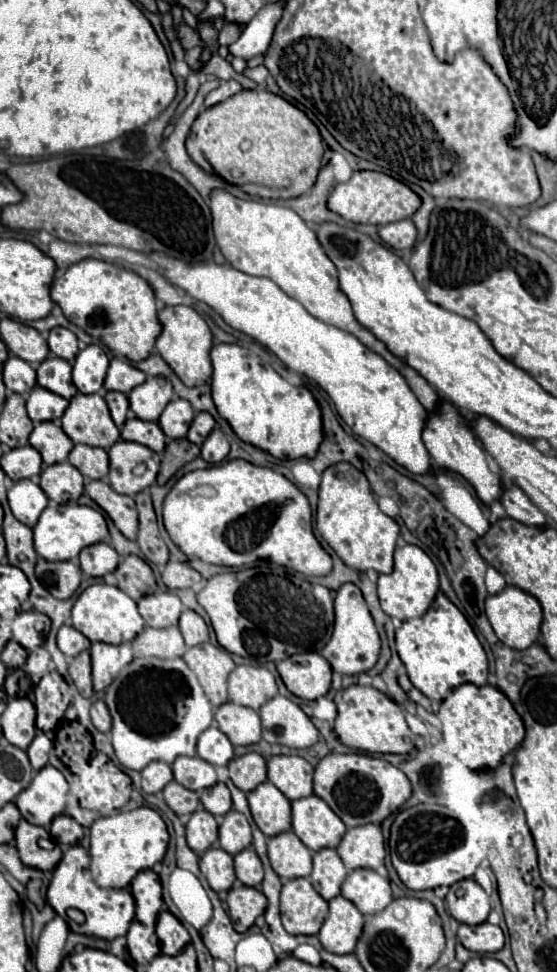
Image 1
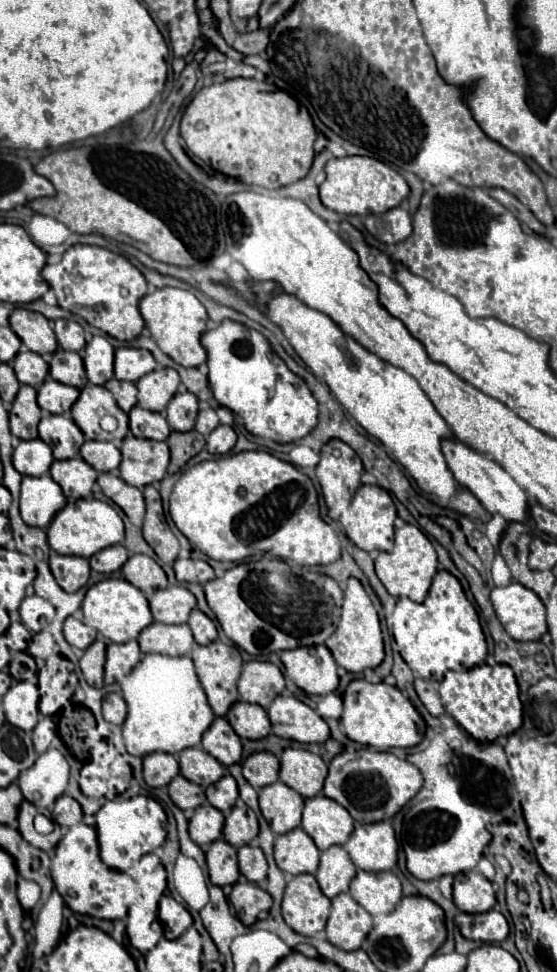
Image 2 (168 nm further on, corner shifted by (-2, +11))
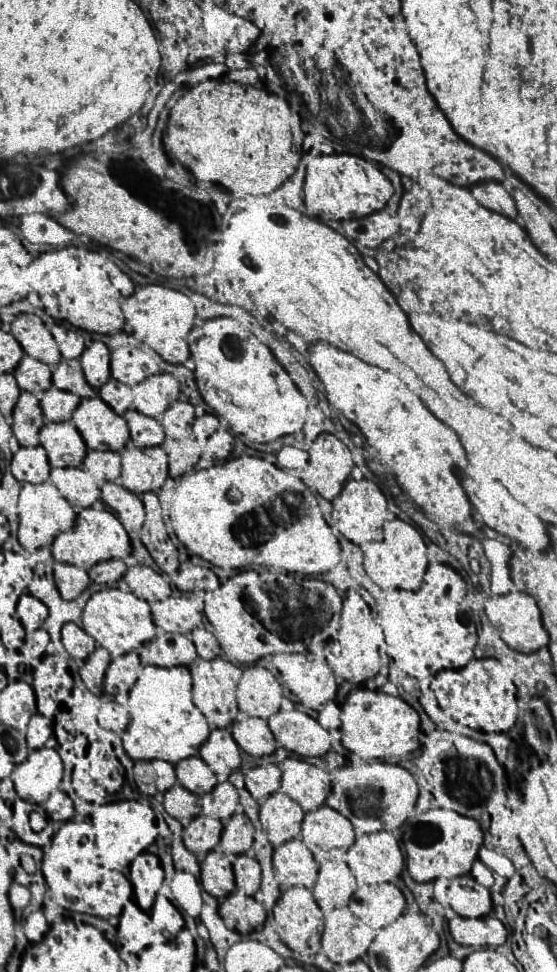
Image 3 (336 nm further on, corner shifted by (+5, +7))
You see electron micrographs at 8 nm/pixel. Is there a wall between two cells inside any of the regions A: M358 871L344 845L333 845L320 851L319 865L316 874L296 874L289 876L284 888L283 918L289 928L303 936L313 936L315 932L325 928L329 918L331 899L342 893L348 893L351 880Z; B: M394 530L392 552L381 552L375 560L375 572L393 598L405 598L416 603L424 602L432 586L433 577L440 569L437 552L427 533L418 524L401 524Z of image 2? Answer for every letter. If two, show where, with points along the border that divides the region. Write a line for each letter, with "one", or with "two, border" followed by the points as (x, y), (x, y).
A: two, border (314, 875), (320, 889), (330, 899)
B: one

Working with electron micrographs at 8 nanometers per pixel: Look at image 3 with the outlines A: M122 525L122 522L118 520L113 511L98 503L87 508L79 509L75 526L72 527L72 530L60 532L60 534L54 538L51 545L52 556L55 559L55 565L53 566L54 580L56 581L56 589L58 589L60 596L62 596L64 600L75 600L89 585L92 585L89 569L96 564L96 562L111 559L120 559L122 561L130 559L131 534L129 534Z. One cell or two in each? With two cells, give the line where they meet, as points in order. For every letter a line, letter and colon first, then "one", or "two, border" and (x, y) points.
A: two, border (55, 561), (71, 563), (88, 571)

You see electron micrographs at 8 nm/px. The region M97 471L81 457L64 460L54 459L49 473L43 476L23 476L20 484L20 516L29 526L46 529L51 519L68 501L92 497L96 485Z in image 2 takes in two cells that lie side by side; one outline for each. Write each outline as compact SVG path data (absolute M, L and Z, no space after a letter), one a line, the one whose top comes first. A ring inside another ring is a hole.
M81 457L54 459L49 475L61 486L68 501L92 497L92 489L98 477L97 471Z
M51 475L23 476L20 484L20 516L29 526L46 529L51 519L68 502Z

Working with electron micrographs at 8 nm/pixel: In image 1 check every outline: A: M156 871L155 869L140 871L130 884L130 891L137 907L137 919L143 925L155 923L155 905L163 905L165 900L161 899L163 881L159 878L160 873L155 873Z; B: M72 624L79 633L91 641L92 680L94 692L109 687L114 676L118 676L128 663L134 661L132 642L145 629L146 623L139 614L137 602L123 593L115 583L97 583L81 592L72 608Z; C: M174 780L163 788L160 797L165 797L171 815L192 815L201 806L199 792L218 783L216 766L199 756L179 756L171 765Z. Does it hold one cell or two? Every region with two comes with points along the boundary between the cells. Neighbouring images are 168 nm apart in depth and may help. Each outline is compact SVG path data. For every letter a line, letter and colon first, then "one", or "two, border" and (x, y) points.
A: one
B: two, border (129, 642), (110, 644), (96, 641), (92, 643)
C: two, border (174, 780), (186, 787), (198, 793)

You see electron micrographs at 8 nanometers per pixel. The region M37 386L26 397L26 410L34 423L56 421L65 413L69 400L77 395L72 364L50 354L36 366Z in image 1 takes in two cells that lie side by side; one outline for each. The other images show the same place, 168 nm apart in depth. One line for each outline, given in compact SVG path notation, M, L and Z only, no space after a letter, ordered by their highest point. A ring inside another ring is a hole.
M50 354L36 366L36 374L40 387L68 400L77 395L78 390L72 379L72 364L65 359Z
M38 384L26 397L26 410L34 423L56 421L65 413L69 400L56 395Z

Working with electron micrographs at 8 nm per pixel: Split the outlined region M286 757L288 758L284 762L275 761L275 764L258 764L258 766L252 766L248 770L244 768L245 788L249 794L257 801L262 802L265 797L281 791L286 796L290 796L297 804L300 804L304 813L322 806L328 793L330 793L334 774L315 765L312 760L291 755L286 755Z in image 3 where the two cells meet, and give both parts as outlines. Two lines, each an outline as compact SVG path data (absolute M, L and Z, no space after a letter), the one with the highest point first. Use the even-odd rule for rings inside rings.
M286 755L286 757L288 758L284 762L278 762L281 770L280 791L286 796L290 796L297 804L300 804L304 809L304 813L322 806L327 799L328 793L330 793L334 774L315 765L312 760L291 755Z
M258 764L252 768L244 768L245 788L254 799L262 802L265 797L280 791L281 770L275 764Z

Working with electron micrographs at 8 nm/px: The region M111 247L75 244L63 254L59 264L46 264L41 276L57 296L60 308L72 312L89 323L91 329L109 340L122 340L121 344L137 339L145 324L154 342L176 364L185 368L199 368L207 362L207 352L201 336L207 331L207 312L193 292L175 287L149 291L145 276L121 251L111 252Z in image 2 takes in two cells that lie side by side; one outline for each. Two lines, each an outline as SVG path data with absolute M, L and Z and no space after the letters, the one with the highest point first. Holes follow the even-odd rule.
M75 244L63 254L59 264L46 264L41 276L47 281L50 290L57 296L60 308L72 312L89 323L91 329L109 340L122 340L121 344L137 339L145 328L145 320L139 310L141 298L149 292L145 276L121 251L111 252L111 247Z
M170 286L157 288L141 298L139 310L154 342L176 364L199 368L207 362L207 352L201 344L201 336L207 331L207 312L193 292Z

